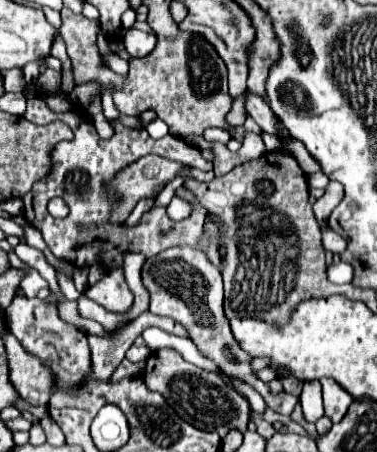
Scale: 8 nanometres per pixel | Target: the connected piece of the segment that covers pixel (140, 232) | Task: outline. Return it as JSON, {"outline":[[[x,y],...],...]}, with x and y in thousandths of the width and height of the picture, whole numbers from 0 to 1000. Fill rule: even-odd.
{"outline":[[[103,210],[72,223],[72,246],[61,259],[101,279],[151,263],[183,277],[188,290],[199,294],[199,312],[151,316],[151,325],[135,338],[141,374],[130,392],[98,400],[77,423],[77,431],[66,436],[66,462],[61,462],[66,485],[114,515],[114,529],[146,569],[172,573],[178,582],[204,591],[257,586],[257,582],[268,582],[268,591],[279,586],[284,595],[273,613],[247,635],[225,639],[225,657],[263,670],[284,688],[305,688],[305,692],[337,688],[353,670],[353,648],[326,613],[326,569],[337,560],[379,560],[385,569],[411,569],[432,551],[454,551],[454,546],[523,551],[538,524],[538,462],[517,462],[507,480],[475,493],[454,489],[432,462],[385,467],[374,489],[358,502],[342,502],[337,493],[300,493],[294,476],[316,436],[294,418],[289,400],[300,400],[305,387],[321,383],[321,374],[332,374],[337,365],[347,365],[353,356],[395,338],[432,343],[448,356],[475,356],[485,365],[507,365],[533,378],[549,378],[549,356],[533,347],[533,334],[523,325],[491,316],[480,303],[438,299],[432,308],[411,312],[390,299],[385,285],[342,285],[342,281],[310,277],[305,299],[294,308],[268,308],[247,272],[215,259],[215,246],[204,237],[188,241],[183,250],[141,250]],[[151,431],[167,436],[183,454],[183,476],[172,485],[141,485],[125,471],[130,440]],[[252,551],[263,560],[252,560]]]}

